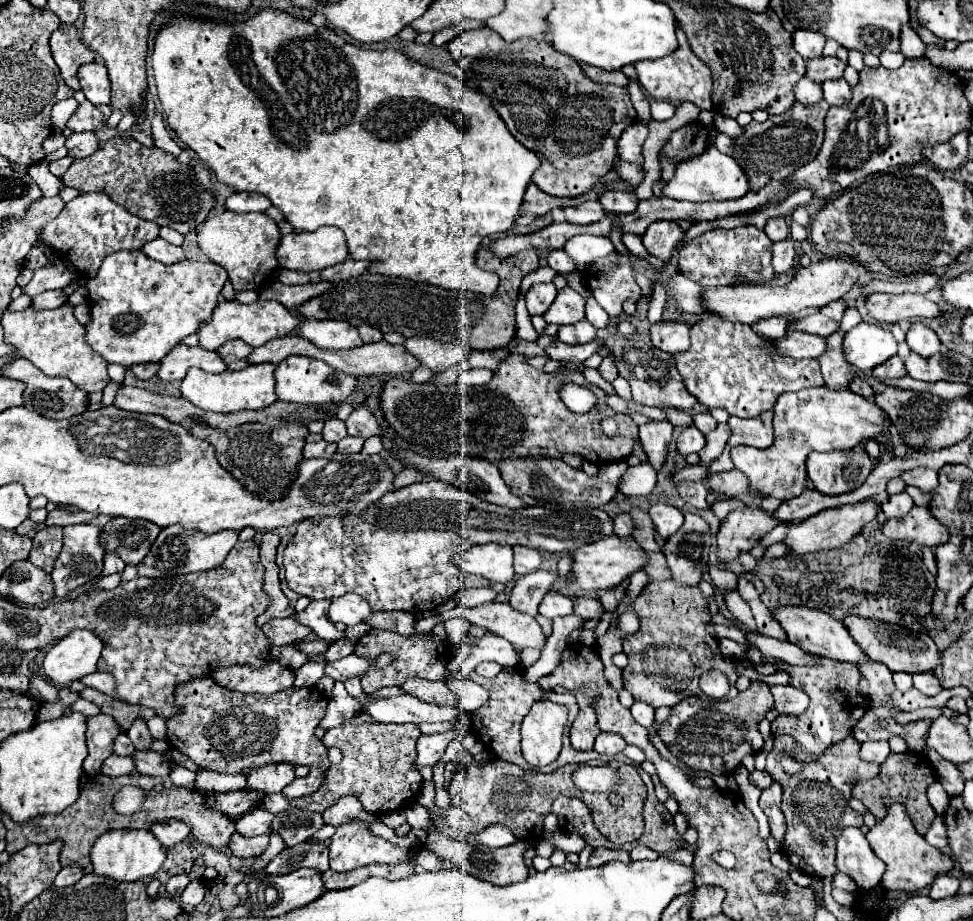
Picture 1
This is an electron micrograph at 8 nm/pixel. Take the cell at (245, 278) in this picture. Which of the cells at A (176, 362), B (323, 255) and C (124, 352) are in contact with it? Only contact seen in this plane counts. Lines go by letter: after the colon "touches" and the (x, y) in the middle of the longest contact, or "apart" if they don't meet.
A: apart
B: touches (275, 252)
C: touches (222, 266)

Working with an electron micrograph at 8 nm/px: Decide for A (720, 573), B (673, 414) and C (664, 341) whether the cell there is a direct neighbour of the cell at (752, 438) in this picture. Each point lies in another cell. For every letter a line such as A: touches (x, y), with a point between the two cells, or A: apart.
A: apart
B: apart
C: apart

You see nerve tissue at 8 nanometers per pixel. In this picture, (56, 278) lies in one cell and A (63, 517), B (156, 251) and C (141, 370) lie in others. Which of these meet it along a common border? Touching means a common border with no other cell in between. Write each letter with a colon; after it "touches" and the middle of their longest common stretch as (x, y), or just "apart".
A: apart
B: apart
C: apart

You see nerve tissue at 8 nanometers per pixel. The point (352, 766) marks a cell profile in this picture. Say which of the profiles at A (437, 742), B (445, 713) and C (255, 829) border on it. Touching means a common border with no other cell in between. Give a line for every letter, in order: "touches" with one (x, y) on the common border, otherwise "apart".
A: touches (416, 754)
B: touches (387, 722)
C: touches (267, 810)

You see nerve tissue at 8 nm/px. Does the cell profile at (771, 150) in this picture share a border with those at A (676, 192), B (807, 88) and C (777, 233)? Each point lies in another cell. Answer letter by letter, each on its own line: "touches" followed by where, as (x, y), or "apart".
A: touches (743, 170)
B: touches (808, 103)
C: apart

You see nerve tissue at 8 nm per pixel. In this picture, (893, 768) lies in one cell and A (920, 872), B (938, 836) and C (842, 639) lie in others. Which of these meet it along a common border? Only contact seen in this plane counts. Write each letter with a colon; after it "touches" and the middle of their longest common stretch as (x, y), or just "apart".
A: touches (907, 813)
B: touches (931, 825)
C: apart

